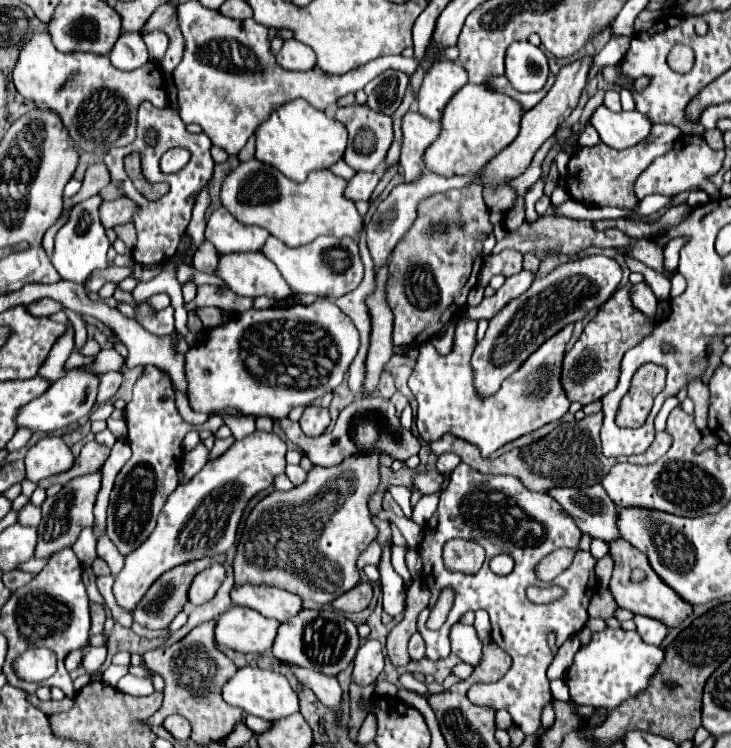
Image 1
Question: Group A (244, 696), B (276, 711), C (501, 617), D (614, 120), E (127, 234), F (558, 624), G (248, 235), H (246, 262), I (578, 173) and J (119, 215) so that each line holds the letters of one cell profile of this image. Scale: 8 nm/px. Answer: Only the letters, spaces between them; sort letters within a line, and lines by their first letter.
A B
C F
D
E
G
H
I
J

